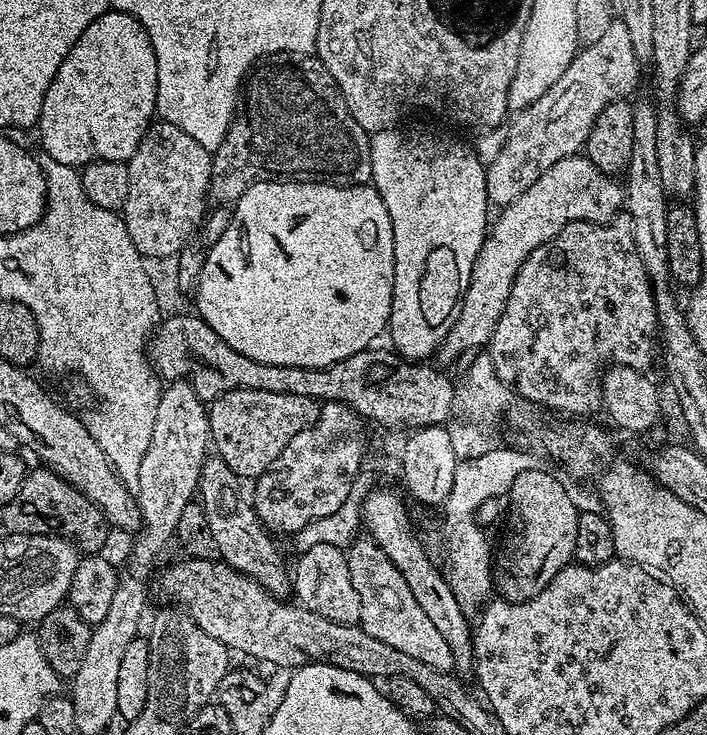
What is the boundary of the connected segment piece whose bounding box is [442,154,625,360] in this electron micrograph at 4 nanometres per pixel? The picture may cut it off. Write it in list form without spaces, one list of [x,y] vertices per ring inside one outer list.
[[[587,155],[567,156],[562,158],[562,162],[554,162],[546,174],[538,177],[538,182],[533,182],[524,193],[518,194],[514,202],[503,205],[499,209],[500,217],[491,221],[484,245],[478,250],[458,315],[443,342],[442,356],[456,360],[463,352],[483,349],[487,345],[494,334],[494,326],[498,326],[498,318],[502,318],[506,310],[506,298],[510,298],[510,286],[514,286],[522,262],[526,262],[528,255],[538,250],[538,246],[550,242],[550,238],[570,222],[606,224],[621,215],[624,207],[621,181],[615,175],[598,170]]]

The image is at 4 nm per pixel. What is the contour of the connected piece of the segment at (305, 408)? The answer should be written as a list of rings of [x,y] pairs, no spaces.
[[[230,390],[217,400],[211,401],[208,408],[208,431],[215,455],[225,460],[227,466],[241,478],[255,478],[264,471],[286,450],[294,434],[311,427],[319,418],[321,405],[310,398],[298,394],[270,394],[266,390]]]

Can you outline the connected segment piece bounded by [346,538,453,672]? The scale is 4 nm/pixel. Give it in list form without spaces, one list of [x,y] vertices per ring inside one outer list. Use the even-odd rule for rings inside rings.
[[[357,538],[346,548],[350,582],[354,582],[354,590],[358,590],[360,599],[360,623],[366,633],[378,638],[381,642],[426,662],[426,666],[434,666],[434,670],[452,672],[452,655],[450,646],[438,634],[438,629],[430,623],[430,618],[418,606],[414,594],[410,594],[410,586],[402,579],[402,574],[386,558],[386,554],[370,538]]]

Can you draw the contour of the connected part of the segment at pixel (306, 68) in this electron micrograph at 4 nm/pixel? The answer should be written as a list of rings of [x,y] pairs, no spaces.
[[[269,54],[255,61],[247,73],[226,138],[212,152],[209,197],[217,205],[232,206],[250,186],[271,180],[336,184],[339,188],[371,185],[369,139],[315,55]]]

